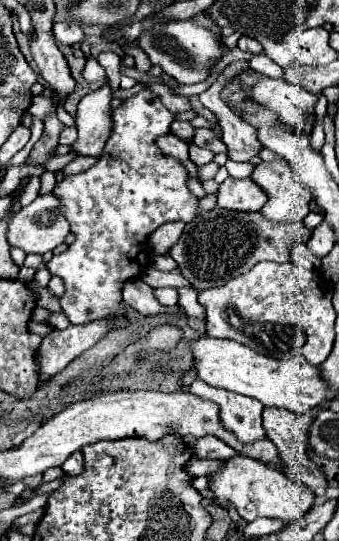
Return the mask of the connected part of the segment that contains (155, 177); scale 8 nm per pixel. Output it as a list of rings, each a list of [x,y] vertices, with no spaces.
[[[142,91],[126,99],[122,107],[112,109],[112,119],[114,119],[114,129],[98,163],[84,173],[66,175],[64,181],[54,187],[54,193],[64,203],[66,219],[72,227],[72,233],[76,235],[76,241],[62,255],[54,255],[46,263],[46,269],[50,271],[50,275],[58,275],[64,279],[66,293],[60,297],[60,305],[70,323],[90,323],[106,315],[118,315],[116,325],[124,325],[126,311],[122,307],[122,295],[120,295],[122,283],[126,279],[138,277],[148,267],[148,253],[146,253],[148,235],[156,231],[160,225],[170,221],[184,221],[184,223],[192,221],[198,209],[198,199],[186,187],[188,171],[182,167],[180,161],[166,157],[154,143],[158,135],[170,131],[170,123],[174,121],[174,115],[162,105],[158,95],[152,91]]]

